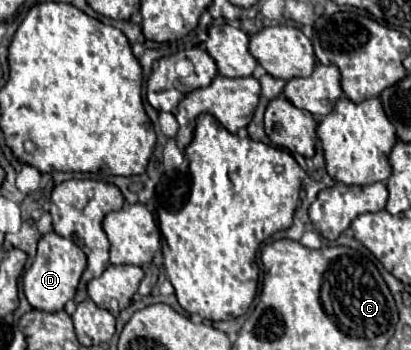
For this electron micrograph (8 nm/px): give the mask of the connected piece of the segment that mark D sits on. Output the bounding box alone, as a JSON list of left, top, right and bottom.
[22,231,86,313]

